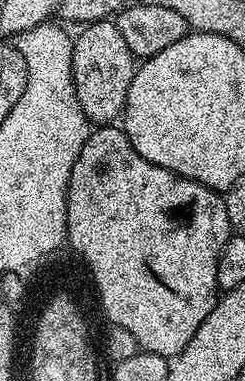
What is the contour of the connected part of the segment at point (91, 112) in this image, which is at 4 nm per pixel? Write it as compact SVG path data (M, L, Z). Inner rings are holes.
M115 20L85 24L79 31L81 33L77 32L72 42L74 87L78 103L89 122L103 127L115 122L123 114L126 95L130 91L138 61L132 56L130 47L126 47L126 39L122 39L122 31L118 31Z

